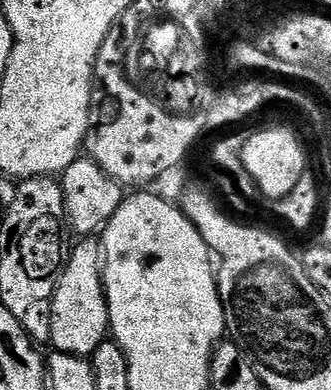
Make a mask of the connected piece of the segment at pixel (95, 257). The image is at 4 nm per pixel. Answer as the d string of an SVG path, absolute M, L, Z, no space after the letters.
M83 237L67 256L67 266L55 287L50 346L57 351L88 357L108 338L111 322L107 294L103 288L103 249L95 237Z

